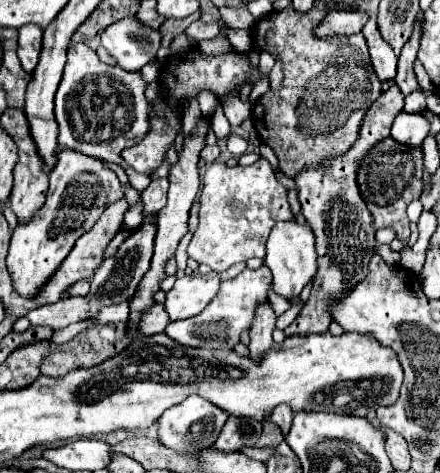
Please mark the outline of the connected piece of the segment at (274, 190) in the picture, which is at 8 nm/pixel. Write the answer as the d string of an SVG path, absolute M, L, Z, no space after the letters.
M261 157L247 167L227 167L211 163L203 175L199 227L187 247L187 253L197 263L221 273L239 261L265 257L265 241L277 221L289 221L293 213L287 203L287 189L275 179L271 163Z

